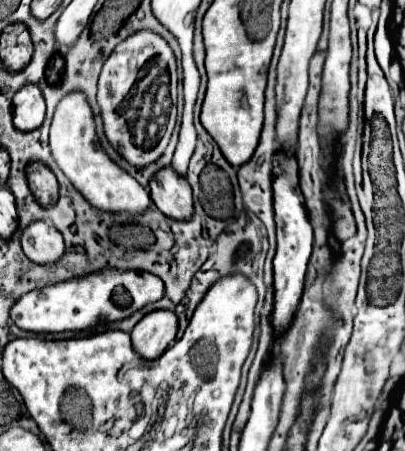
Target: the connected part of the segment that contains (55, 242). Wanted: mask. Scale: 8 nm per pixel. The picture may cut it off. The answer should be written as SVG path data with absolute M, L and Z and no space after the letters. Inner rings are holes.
M40 220L22 232L22 250L34 264L52 264L64 256L64 238L54 226Z

